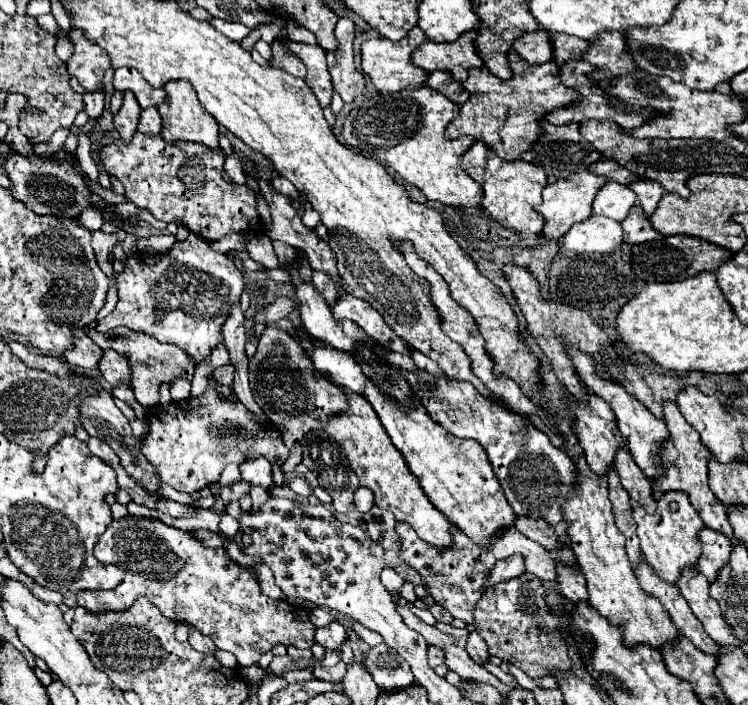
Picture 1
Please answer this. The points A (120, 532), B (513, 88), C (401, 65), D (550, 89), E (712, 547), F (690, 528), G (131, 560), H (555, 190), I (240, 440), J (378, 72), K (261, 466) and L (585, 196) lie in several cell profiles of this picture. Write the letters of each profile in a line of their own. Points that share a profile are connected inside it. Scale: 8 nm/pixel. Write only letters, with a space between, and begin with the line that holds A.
A G
B D
C J
E
F
H L
I
K

